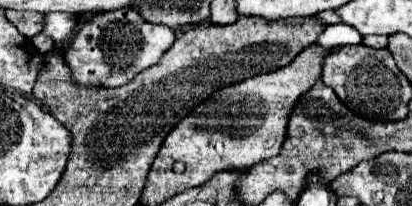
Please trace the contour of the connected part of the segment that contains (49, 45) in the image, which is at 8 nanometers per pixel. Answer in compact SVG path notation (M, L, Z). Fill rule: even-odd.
M38 32L38 34L32 38L32 44L34 44L34 48L38 48L38 52L44 52L44 54L48 54L48 52L54 50L52 38L46 36L44 32Z

